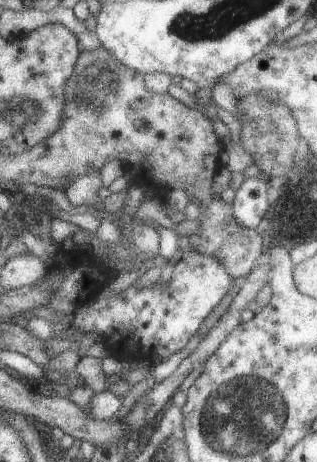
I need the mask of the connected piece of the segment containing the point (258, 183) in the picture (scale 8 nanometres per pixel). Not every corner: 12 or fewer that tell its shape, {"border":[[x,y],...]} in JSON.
{"border":[[262,172],[246,176],[231,203],[234,222],[256,228],[269,206]]}

